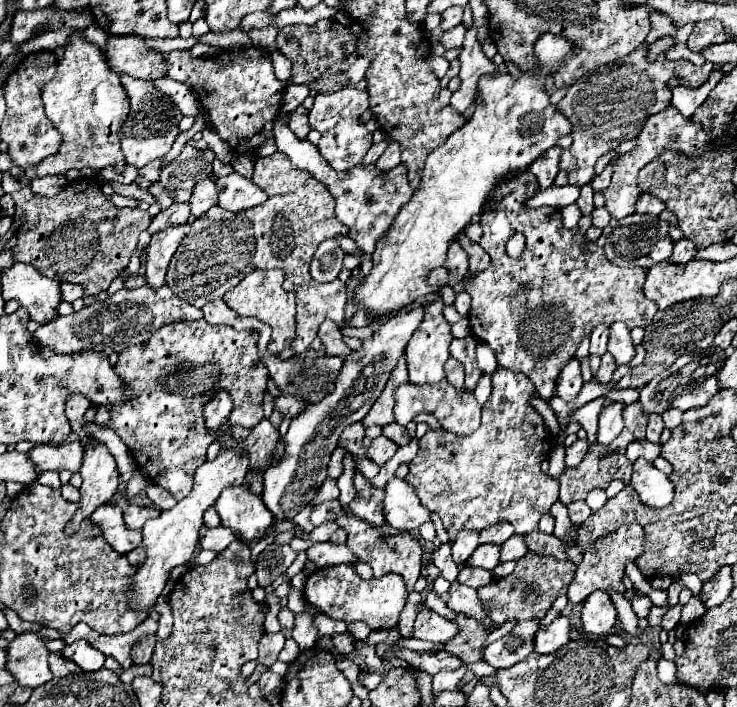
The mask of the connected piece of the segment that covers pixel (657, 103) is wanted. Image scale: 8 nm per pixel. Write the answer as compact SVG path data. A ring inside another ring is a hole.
M643 43L627 57L595 69L595 73L589 73L587 77L581 77L567 89L567 95L559 101L559 111L573 125L573 145L563 151L559 163L559 167L569 173L571 185L581 187L591 181L595 177L593 167L599 157L617 149L621 141L637 137L647 117L667 109L671 95L671 85L667 85L667 81L671 77L679 77L687 87L695 89L709 79L709 73L713 69L709 61L703 67L695 67L685 59L669 61L665 57L659 57L659 61L647 61L647 49L651 49L651 45Z

